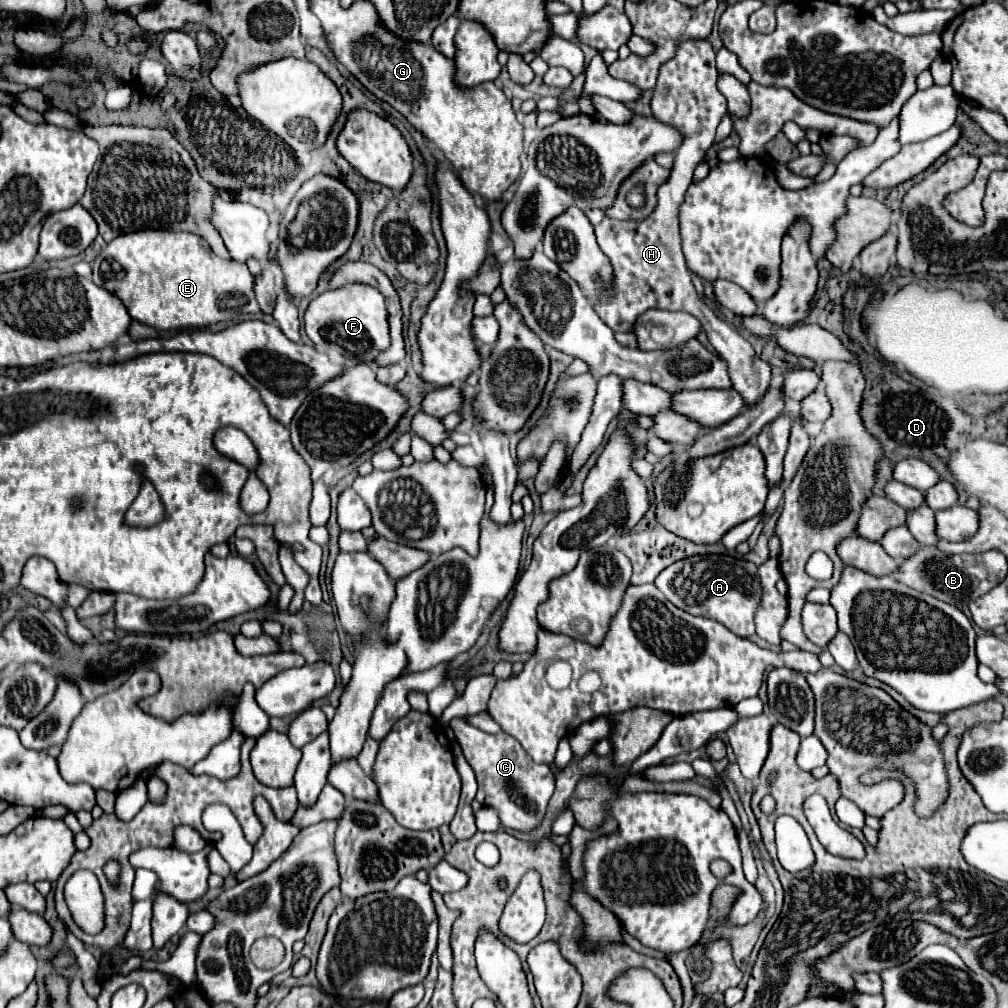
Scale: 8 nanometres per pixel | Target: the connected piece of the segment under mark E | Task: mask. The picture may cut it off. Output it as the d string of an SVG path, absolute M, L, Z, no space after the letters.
M137 231L121 235L107 243L107 247L93 261L93 283L117 295L129 315L149 327L171 331L171 329L203 329L219 321L231 321L239 315L257 313L255 299L255 277L249 273L245 263L225 261L217 257L209 243L193 233L171 233L171 231Z

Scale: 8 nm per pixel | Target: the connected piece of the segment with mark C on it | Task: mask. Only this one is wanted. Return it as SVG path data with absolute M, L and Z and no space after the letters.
M463 717L451 719L451 729L455 733L457 743L463 749L463 755L471 769L477 775L479 791L477 801L485 807L495 807L499 811L501 823L513 831L533 831L541 825L547 803L555 789L553 773L547 765L537 765L521 747L515 737L507 733L489 735L485 731L479 731L477 727L471 727Z

